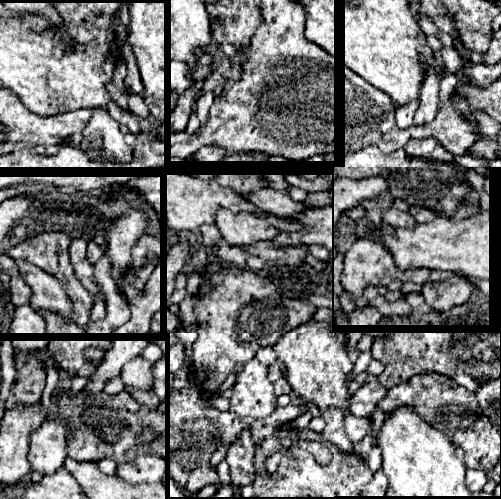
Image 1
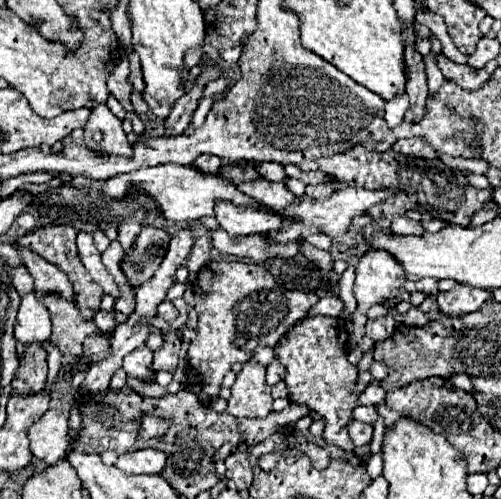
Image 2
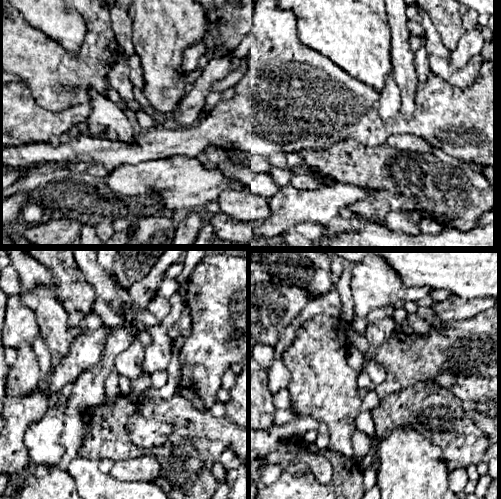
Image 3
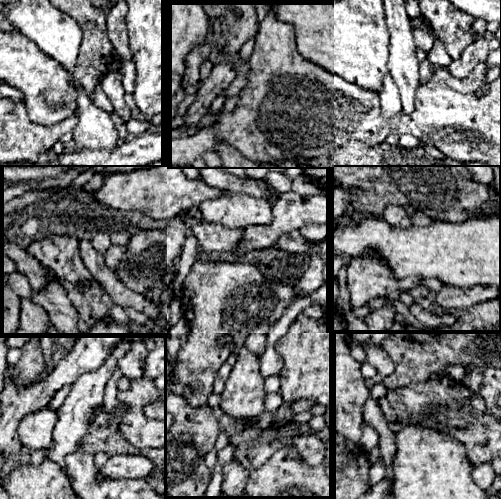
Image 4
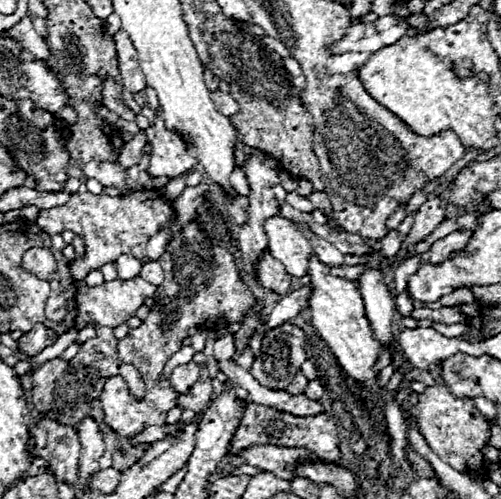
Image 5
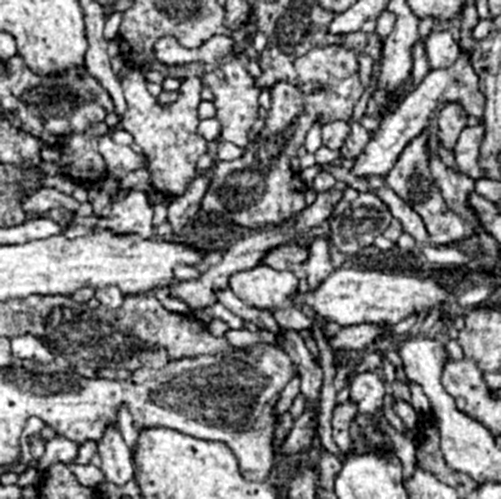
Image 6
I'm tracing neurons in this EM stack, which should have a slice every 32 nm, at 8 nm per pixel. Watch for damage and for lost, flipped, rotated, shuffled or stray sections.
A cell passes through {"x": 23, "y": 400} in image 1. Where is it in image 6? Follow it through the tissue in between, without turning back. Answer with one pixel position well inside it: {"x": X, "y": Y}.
{"x": 451, "y": 119}

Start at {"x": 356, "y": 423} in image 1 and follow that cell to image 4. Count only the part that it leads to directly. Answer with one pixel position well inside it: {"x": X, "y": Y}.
{"x": 369, "y": 440}

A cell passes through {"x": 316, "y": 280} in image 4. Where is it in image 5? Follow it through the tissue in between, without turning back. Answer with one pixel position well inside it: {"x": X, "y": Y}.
{"x": 184, "y": 210}

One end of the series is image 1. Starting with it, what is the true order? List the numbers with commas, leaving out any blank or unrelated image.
1, 2, 3, 4, 5, 6

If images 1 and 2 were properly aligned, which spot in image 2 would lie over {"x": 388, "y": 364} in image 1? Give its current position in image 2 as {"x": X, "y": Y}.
{"x": 389, "y": 367}

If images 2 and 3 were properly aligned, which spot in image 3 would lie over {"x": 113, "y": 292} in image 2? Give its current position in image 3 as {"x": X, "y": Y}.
{"x": 104, "y": 291}

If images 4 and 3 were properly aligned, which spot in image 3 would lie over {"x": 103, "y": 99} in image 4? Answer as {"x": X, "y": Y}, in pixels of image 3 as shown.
{"x": 111, "y": 91}

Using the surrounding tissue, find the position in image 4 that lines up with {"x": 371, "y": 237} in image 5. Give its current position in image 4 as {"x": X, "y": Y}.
{"x": 225, "y": 133}

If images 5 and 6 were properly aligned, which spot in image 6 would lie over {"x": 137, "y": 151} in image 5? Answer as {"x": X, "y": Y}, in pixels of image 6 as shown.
{"x": 110, "y": 193}

